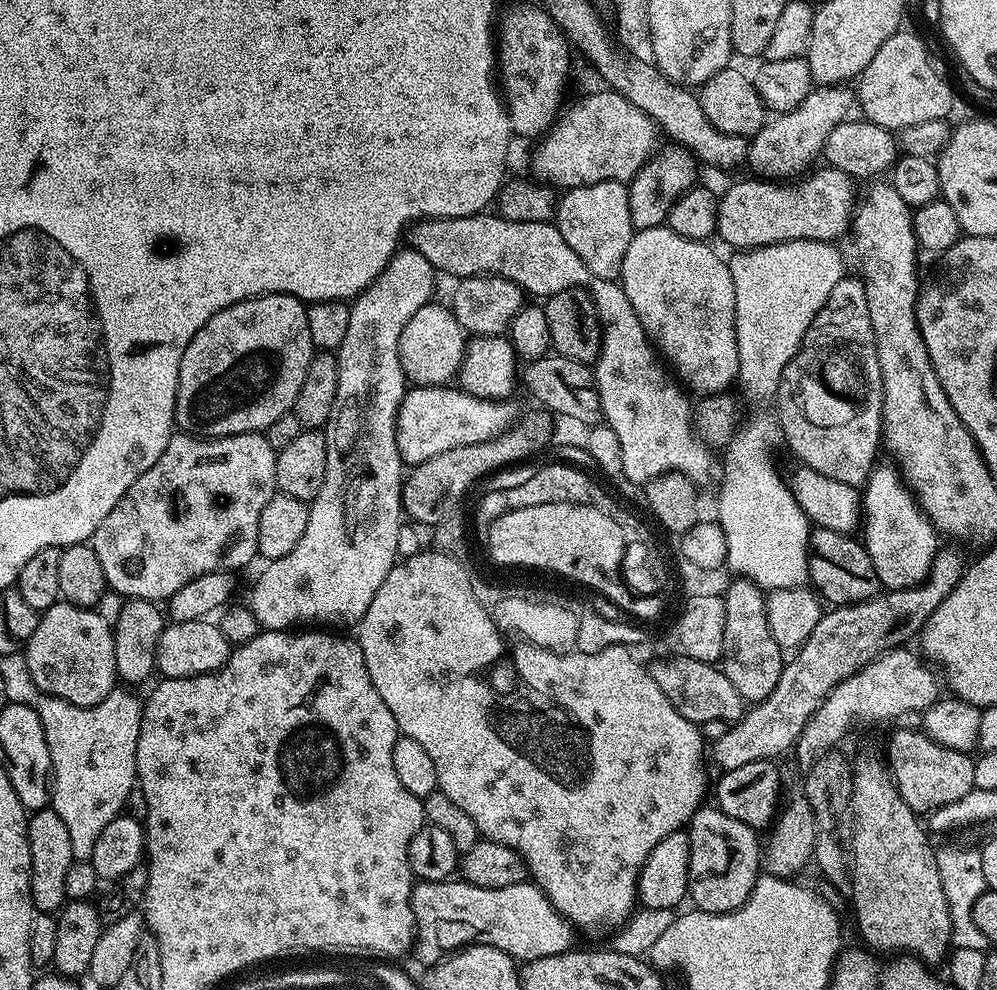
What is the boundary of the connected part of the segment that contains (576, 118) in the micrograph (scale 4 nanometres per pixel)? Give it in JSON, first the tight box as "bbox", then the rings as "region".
{"bbox":[532,92,657,190],"region":[[[592,92],[555,123],[532,156],[535,179],[560,190],[590,186],[607,180],[631,181],[657,151],[657,124],[622,94]]]}

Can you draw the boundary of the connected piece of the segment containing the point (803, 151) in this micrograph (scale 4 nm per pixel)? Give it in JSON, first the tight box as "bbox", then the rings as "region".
{"bbox":[748,84,854,178],"region":[[[825,84],[813,87],[810,94],[794,110],[773,115],[765,123],[762,130],[758,130],[756,136],[751,137],[748,147],[748,164],[751,165],[761,177],[764,178],[786,178],[782,176],[792,176],[795,172],[803,173],[808,163],[812,159],[819,157],[824,150],[826,138],[830,138],[830,130],[838,126],[843,120],[849,119],[851,108],[854,108],[854,92],[851,87],[842,84]]]}

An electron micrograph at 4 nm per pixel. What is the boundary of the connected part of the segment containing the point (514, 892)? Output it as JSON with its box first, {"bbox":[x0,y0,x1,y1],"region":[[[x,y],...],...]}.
{"bbox":[412,878,573,966],"region":[[[449,878],[438,882],[421,880],[412,886],[412,909],[416,919],[414,956],[417,956],[424,966],[439,964],[445,954],[451,954],[469,944],[494,946],[517,962],[562,954],[573,947],[573,925],[567,916],[554,907],[550,898],[534,882],[501,888],[483,888],[468,884],[462,878]]]}

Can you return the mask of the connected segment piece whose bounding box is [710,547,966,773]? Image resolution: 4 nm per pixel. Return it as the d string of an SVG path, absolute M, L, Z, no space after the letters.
M941 547L928 571L924 583L913 588L893 588L877 594L871 600L857 604L841 604L825 611L818 626L806 638L801 648L795 649L796 656L785 663L778 686L759 702L753 703L743 717L731 725L728 733L710 745L710 760L720 767L721 773L738 770L749 762L775 761L783 752L791 753L798 738L810 722L810 718L822 706L822 702L846 678L858 669L888 652L909 643L908 639L919 637L924 623L942 606L942 598L958 586L964 577L966 559L956 548Z

